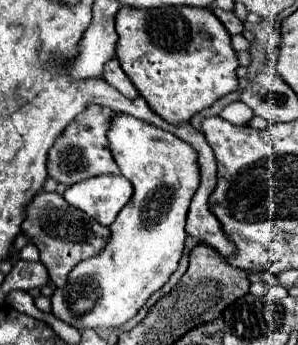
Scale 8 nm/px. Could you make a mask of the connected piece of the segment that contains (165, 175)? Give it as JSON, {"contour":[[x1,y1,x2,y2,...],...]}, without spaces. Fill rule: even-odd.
{"contour":[[121,114,113,120,113,126,109,130,109,142,113,158,121,170,121,174,133,184,133,196,127,202,127,206,119,212,115,222,109,226,111,238,103,246,101,252,95,256,79,262,63,288,57,288,51,296,53,302,53,314,69,322,75,328,115,328,125,324,129,318,137,314,137,310,149,300,149,296,155,290,161,290,163,284,169,280,169,276,177,270,183,242,187,238,185,234,185,218,189,210,189,202,199,186,199,168,197,168,197,154,191,146,187,146,183,140,175,138,175,134,165,132,157,126,139,122,137,118,131,118,129,114]]}

